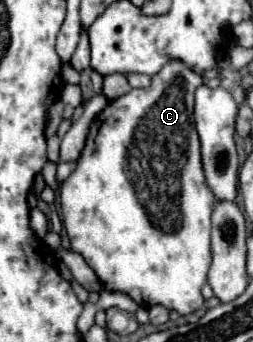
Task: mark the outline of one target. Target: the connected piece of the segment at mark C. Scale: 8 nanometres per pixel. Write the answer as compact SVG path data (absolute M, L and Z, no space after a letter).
M170 61L152 79L156 79L156 81L152 83L150 89L132 89L130 93L110 101L100 111L100 115L92 121L88 139L86 139L86 147L84 147L80 159L78 159L78 167L60 185L60 209L62 209L62 221L64 221L64 227L66 227L68 239L72 243L72 251L84 257L84 261L98 275L104 289L126 293L142 307L164 305L166 309L174 309L180 315L190 315L204 305L202 287L206 283L206 275L208 275L210 259L212 259L212 255L210 255L210 215L212 215L212 209L216 205L214 193L210 191L210 187L206 187L206 175L202 175L200 139L198 139L198 133L196 133L196 127L194 127L194 89L198 85L202 85L202 77L196 75L194 71L190 71L184 63Z

